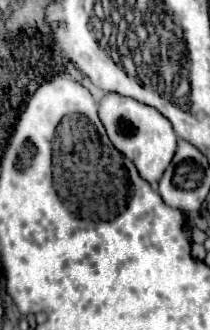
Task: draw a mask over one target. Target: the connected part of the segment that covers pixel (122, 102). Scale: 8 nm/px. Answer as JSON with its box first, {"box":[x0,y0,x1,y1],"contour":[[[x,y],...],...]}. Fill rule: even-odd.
{"box":[99,93,177,183],"contour":[[[105,93],[105,97],[99,101],[99,119],[113,147],[135,163],[139,175],[147,183],[159,181],[177,149],[177,135],[173,131],[171,121],[163,117],[155,107],[119,93]]]}

